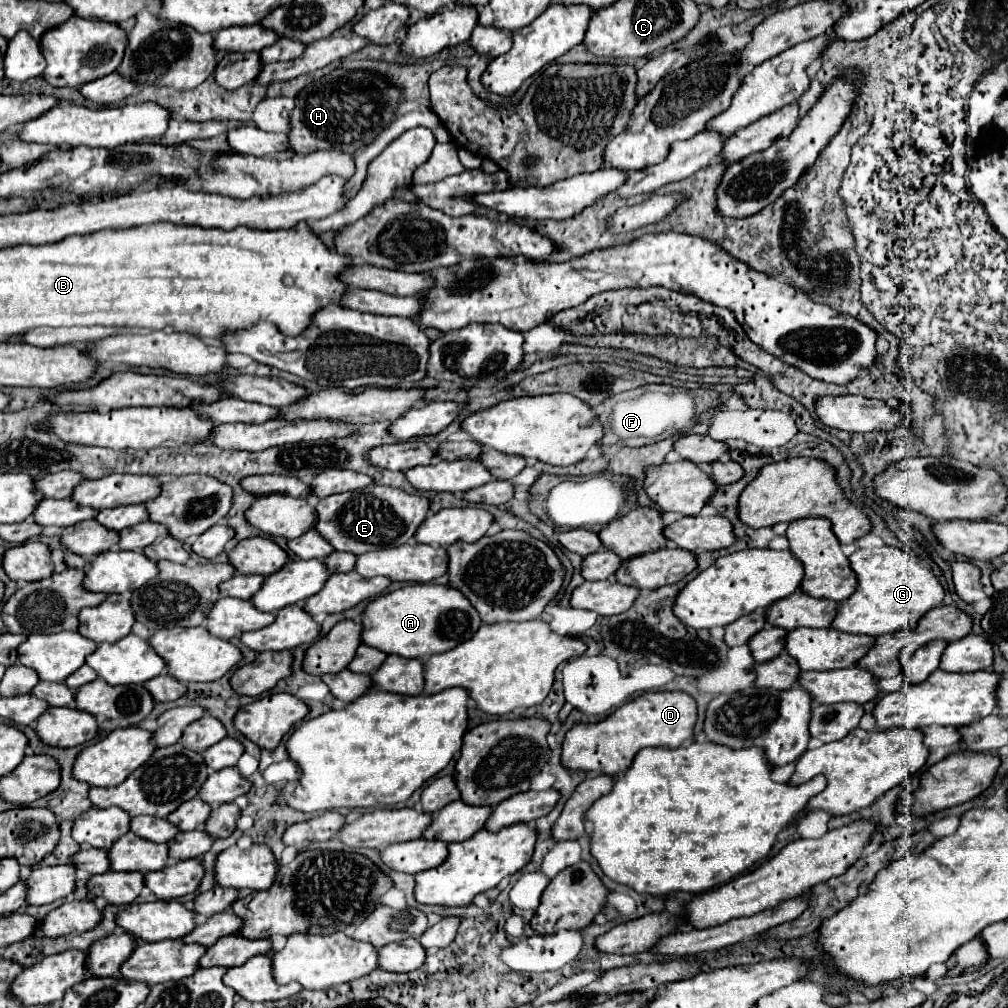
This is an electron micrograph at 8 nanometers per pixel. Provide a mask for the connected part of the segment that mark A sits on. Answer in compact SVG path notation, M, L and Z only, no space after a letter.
M416 583L404 585L386 595L378 595L370 601L362 613L362 633L364 645L374 647L388 655L400 655L406 659L430 657L454 649L478 631L482 619L470 601L448 585Z

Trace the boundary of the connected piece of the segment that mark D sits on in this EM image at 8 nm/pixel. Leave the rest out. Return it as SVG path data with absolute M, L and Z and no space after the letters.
M648 691L638 695L636 699L624 703L622 707L618 707L612 715L608 715L606 719L598 721L598 723L576 723L564 737L562 743L562 755L560 761L566 769L572 771L600 771L608 777L614 775L622 775L622 771L626 771L636 755L636 751L644 749L644 747L670 747L676 749L682 745L682 741L690 739L694 733L694 723L696 723L696 703L688 693L680 693L680 691Z

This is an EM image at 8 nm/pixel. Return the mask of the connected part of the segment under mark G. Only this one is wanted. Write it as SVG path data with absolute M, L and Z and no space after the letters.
M886 545L862 549L850 555L850 567L856 573L858 587L854 595L838 605L836 617L832 621L832 629L836 631L878 637L884 633L914 629L926 611L942 605L942 585L930 569L918 565L918 556L912 549L902 551Z

